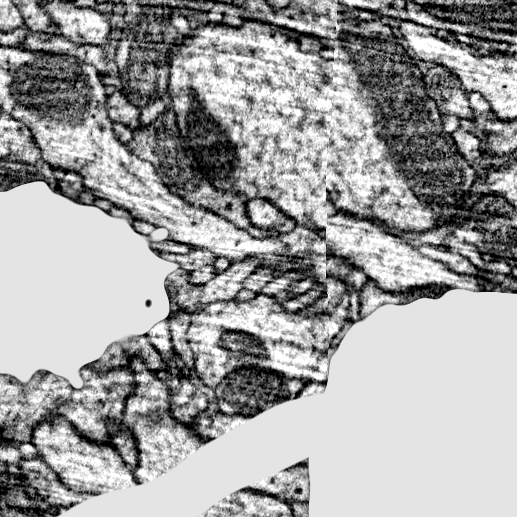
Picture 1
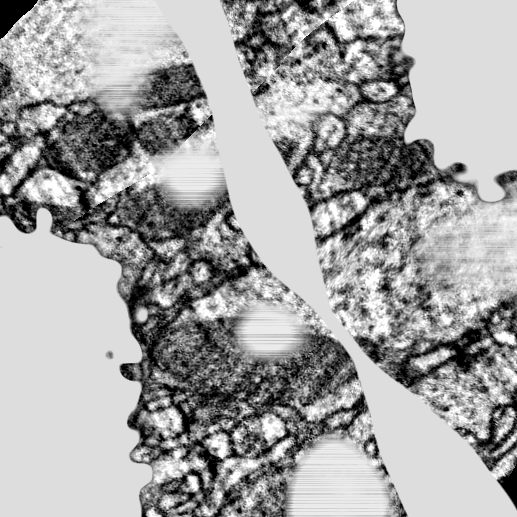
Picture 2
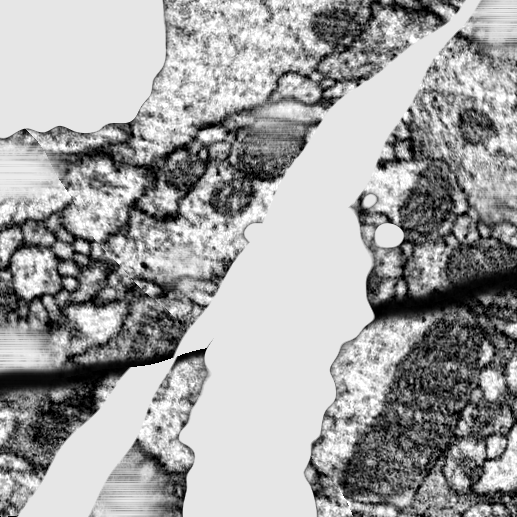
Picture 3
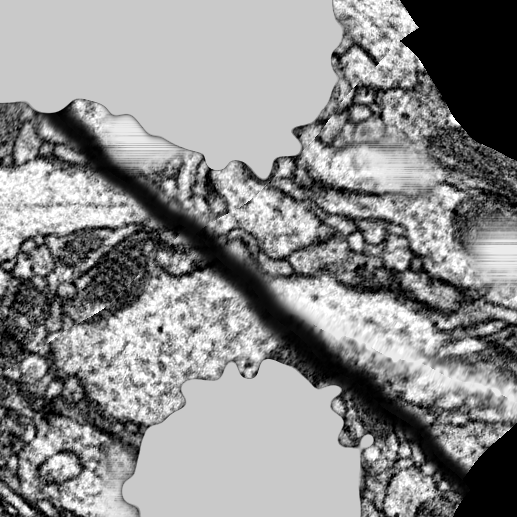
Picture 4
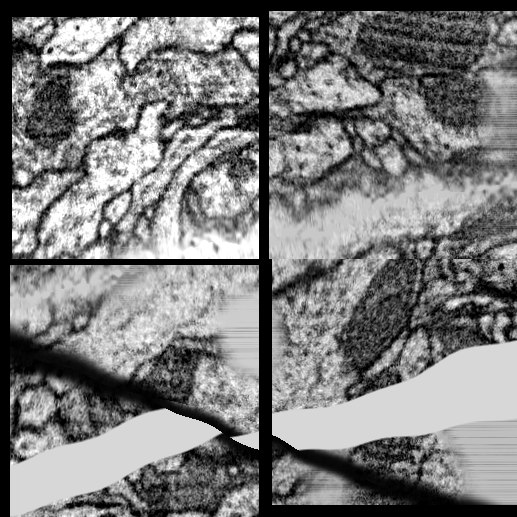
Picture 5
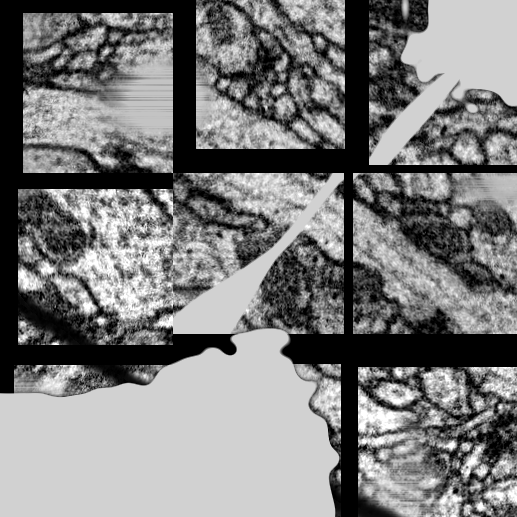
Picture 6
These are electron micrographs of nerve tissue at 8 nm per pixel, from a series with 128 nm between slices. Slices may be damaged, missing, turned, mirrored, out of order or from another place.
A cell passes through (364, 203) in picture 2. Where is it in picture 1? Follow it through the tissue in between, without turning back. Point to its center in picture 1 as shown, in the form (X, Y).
(263, 215)

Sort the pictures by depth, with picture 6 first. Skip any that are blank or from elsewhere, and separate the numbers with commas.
6, 5, 4, 1, 3, 2

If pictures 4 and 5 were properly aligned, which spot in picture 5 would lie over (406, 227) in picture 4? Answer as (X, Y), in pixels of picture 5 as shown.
(391, 134)

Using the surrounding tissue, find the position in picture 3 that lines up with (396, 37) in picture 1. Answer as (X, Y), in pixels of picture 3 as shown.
(408, 491)

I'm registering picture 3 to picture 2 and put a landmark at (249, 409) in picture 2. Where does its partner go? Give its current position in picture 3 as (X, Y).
(450, 451)

